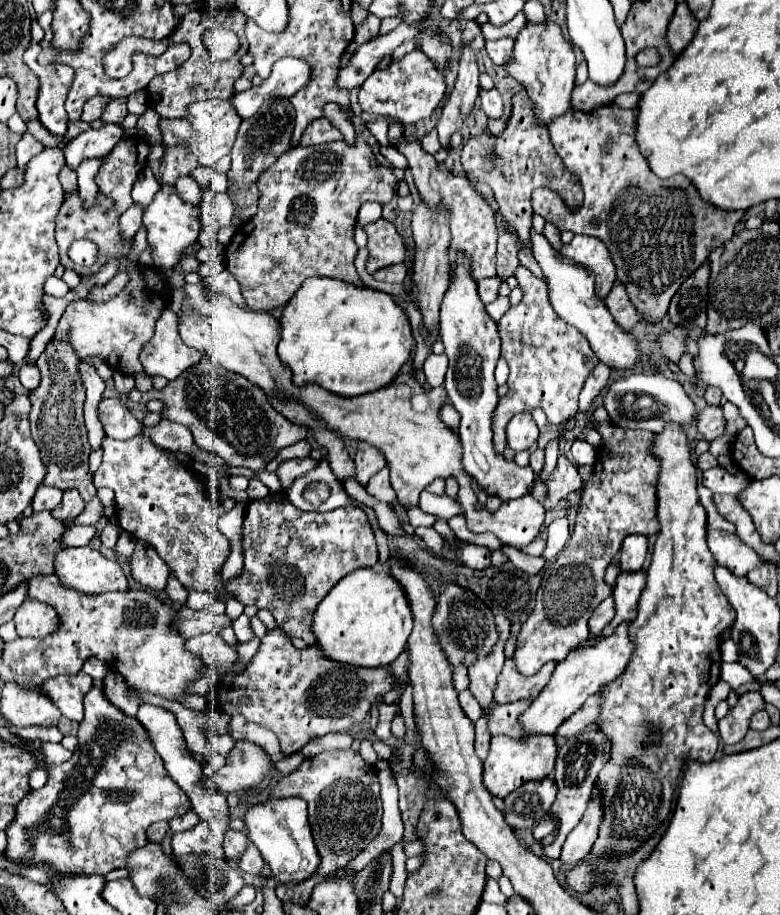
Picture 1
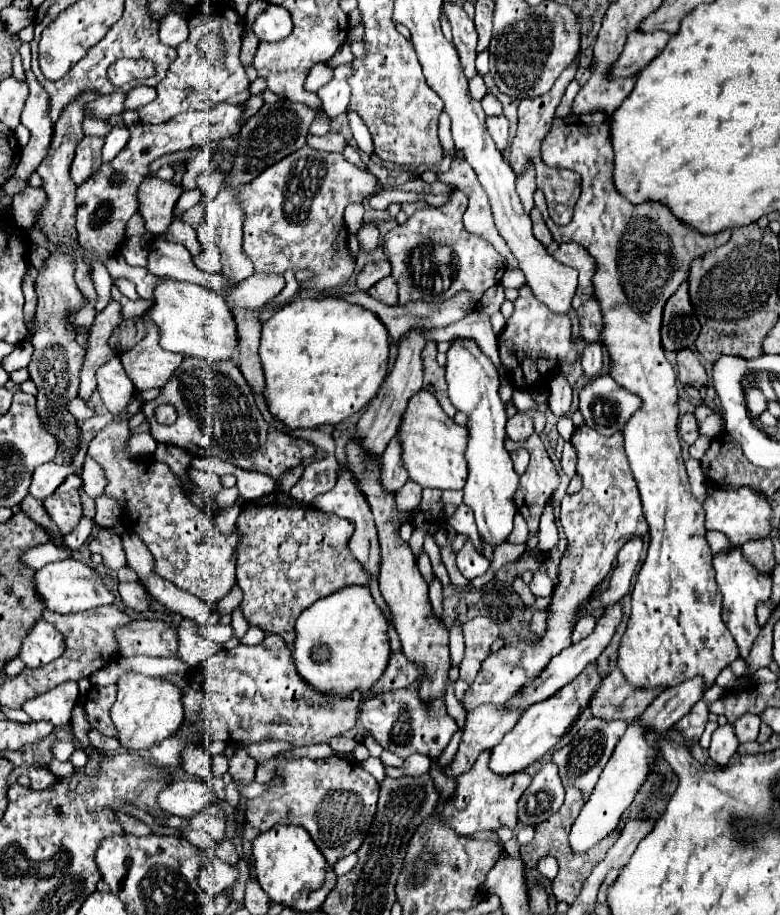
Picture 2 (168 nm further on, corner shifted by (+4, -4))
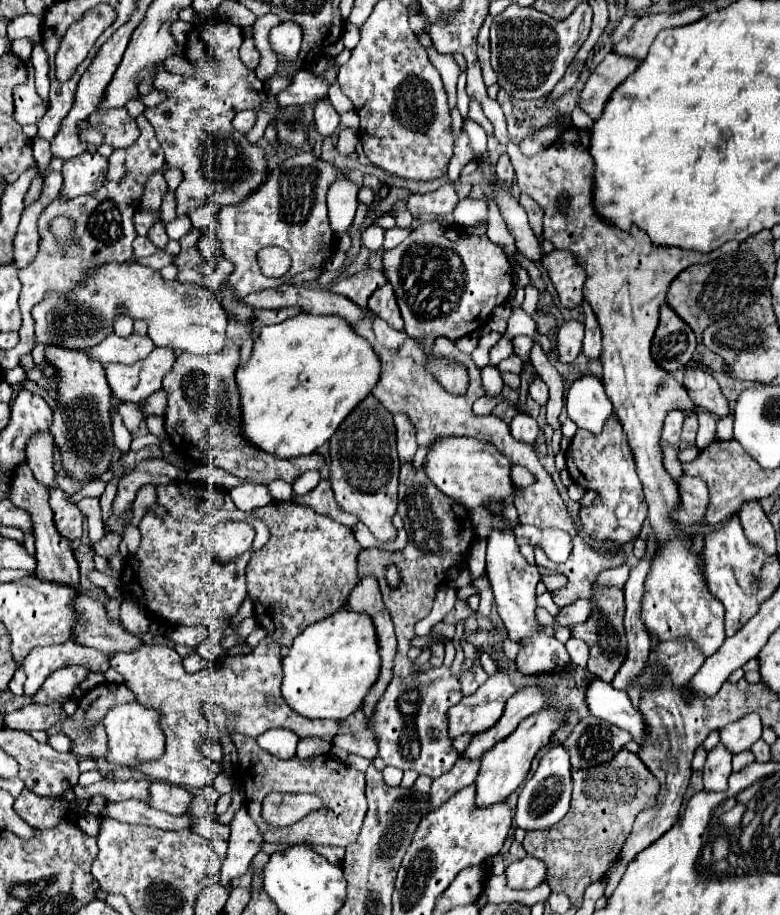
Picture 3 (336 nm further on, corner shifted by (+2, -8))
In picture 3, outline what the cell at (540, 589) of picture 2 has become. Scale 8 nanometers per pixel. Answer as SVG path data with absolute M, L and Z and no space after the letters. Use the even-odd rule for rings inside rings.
M546 591L546 593L538 595L538 597L536 597L536 603L538 603L540 607L548 609L548 611L550 611L550 615L556 615L556 609L558 609L558 605L554 603L554 599L552 599L552 593L550 593L550 591Z

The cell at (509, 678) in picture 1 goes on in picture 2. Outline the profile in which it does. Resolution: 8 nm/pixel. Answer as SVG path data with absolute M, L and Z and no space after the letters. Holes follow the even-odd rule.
M482 705L468 713L466 727L460 739L458 753L452 765L444 771L446 777L458 777L474 765L478 755L486 749L496 747L502 737L516 725L522 711L504 709L502 705Z

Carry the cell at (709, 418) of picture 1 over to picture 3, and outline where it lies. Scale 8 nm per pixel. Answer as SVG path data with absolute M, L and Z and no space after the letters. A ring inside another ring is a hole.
M682 411L668 413L668 417L664 421L664 429L662 429L662 441L678 445L680 443L680 433L682 433L684 419L686 419L686 413L682 413Z

